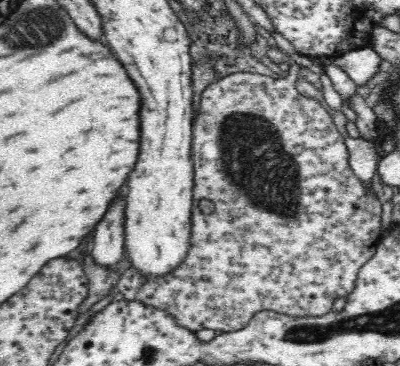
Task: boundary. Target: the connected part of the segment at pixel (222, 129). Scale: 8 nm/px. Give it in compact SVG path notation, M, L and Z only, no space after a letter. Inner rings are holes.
M291 66L289 74L281 80L275 80L271 76L253 74L253 72L235 72L231 76L225 76L223 80L217 80L209 84L201 92L199 110L193 122L193 162L195 162L195 196L193 196L193 228L191 228L191 240L187 254L183 262L179 262L173 272L163 276L147 276L143 284L139 286L135 294L135 302L147 304L159 310L165 310L173 316L175 324L181 328L187 328L191 332L199 332L203 328L211 330L223 330L223 334L239 332L245 328L259 312L279 312L287 316L323 316L329 314L333 300L347 298L347 294L355 288L355 280L359 276L359 270L367 260L371 260L379 248L379 242L383 240L381 232L381 204L377 202L375 194L367 196L363 192L363 182L353 174L349 164L349 150L345 148L345 138L335 128L333 116L311 98L305 98L297 92L297 78L299 78L301 66ZM209 200L213 204L213 210L209 214L201 212L199 202Z

